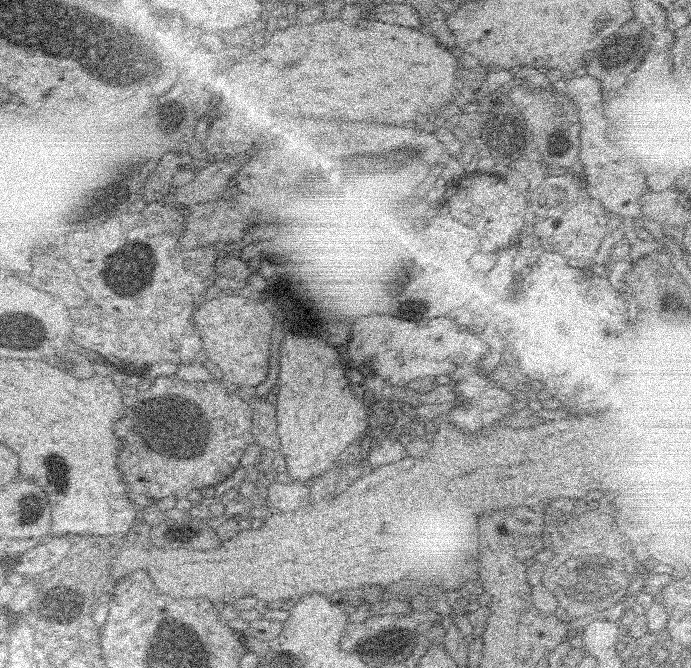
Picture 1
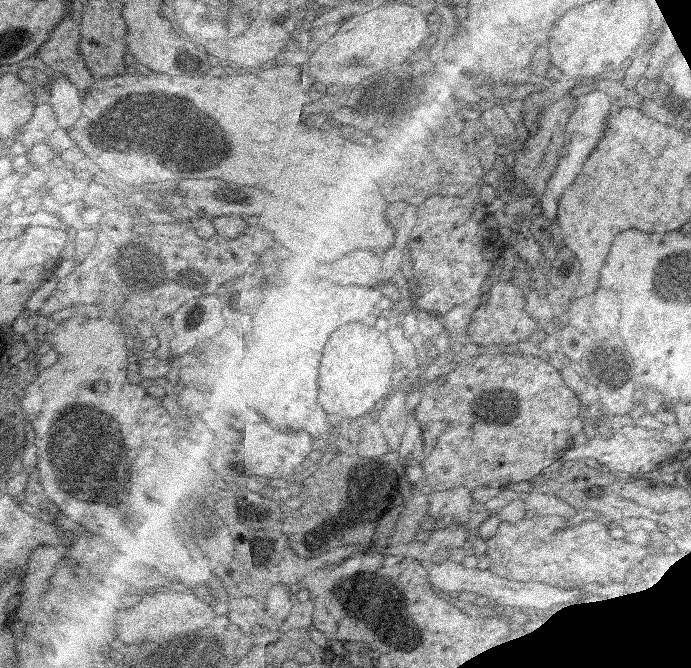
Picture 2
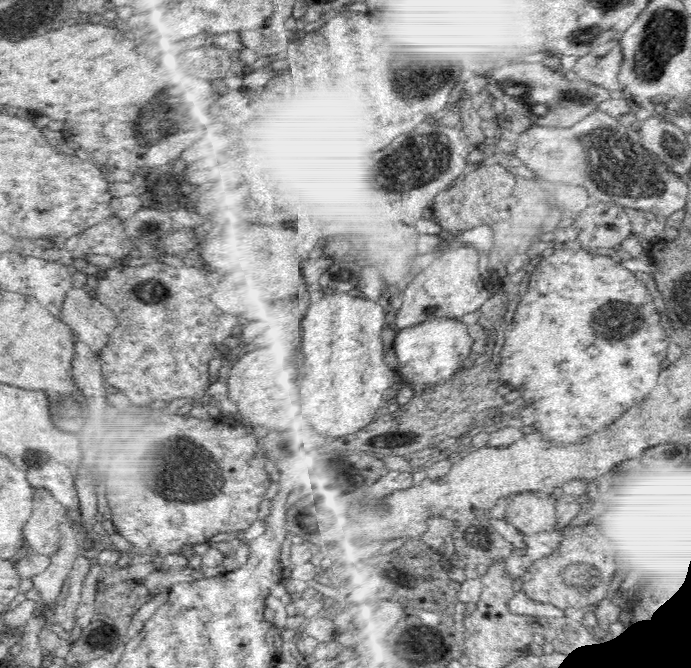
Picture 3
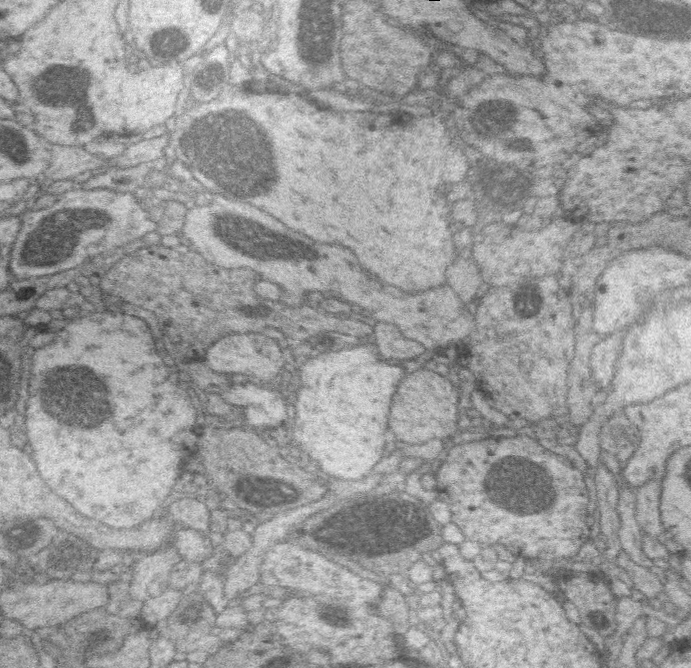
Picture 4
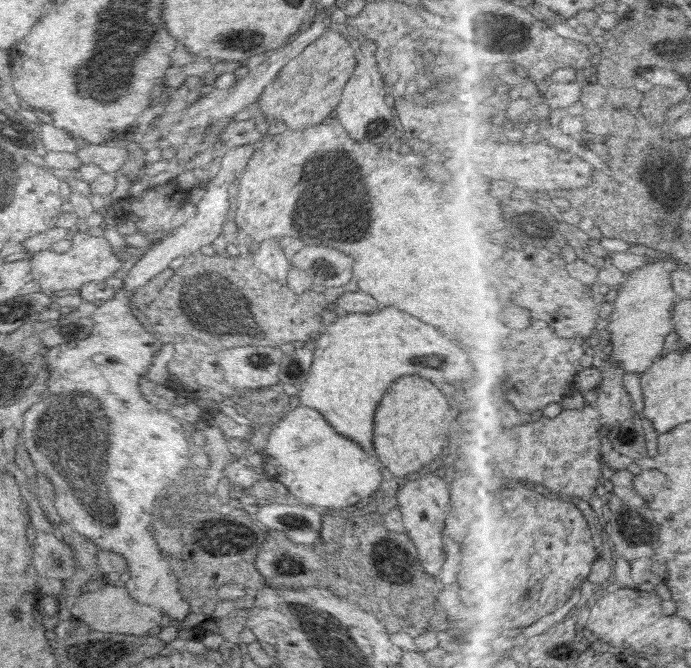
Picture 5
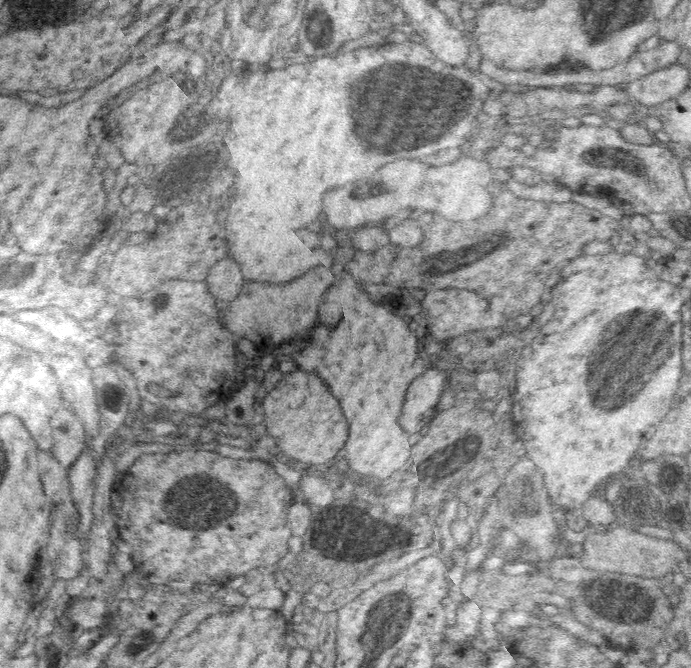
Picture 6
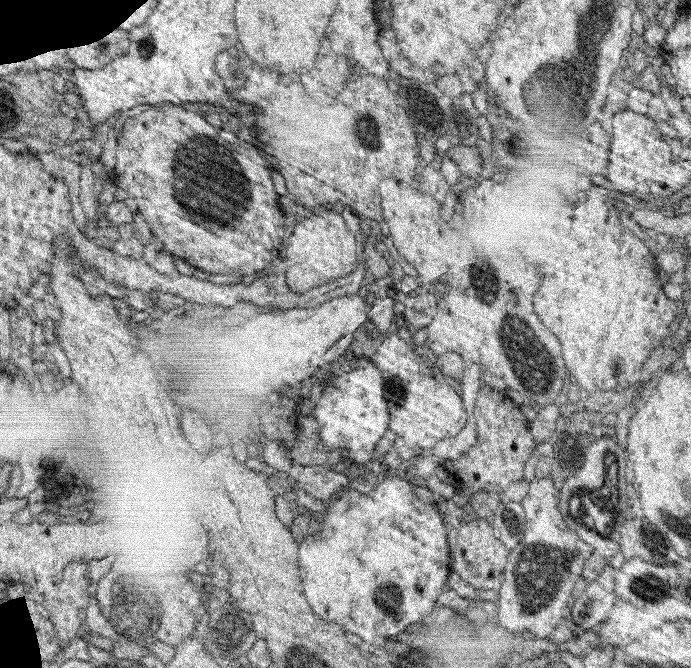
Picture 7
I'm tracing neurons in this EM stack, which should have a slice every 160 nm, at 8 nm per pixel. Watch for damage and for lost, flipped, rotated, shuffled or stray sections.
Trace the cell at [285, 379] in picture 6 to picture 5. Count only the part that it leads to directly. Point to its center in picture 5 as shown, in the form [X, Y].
[414, 419]

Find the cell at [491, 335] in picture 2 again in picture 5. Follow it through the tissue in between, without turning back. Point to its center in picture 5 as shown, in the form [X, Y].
[564, 451]

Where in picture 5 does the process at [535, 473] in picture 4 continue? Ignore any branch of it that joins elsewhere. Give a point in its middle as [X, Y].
[519, 562]

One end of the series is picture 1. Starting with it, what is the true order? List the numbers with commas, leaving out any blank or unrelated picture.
1, 7, 3, 4, 6, 2, 5

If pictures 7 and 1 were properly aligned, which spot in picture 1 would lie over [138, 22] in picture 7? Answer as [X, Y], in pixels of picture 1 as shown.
[31, 460]

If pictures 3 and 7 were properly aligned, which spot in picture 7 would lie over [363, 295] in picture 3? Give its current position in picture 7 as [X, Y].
[398, 329]

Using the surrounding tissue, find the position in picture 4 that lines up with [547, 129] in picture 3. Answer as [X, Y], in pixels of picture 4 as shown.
[116, 203]

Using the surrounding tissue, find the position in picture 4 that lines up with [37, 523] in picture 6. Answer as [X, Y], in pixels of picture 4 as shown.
[658, 518]

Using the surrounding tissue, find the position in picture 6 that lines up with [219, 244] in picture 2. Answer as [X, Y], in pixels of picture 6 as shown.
[408, 248]

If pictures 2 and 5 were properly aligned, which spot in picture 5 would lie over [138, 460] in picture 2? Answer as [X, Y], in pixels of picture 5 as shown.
[131, 443]

